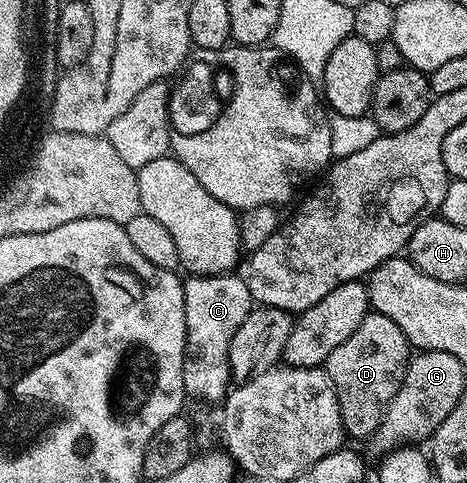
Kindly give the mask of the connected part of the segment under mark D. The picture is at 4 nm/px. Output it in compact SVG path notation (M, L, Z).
M372 310L353 329L352 335L333 353L329 353L325 370L337 393L337 405L341 409L344 432L355 439L370 440L383 420L387 406L393 401L397 389L403 383L407 364L413 358L413 348L405 333L397 329L397 321L389 321L381 312Z

